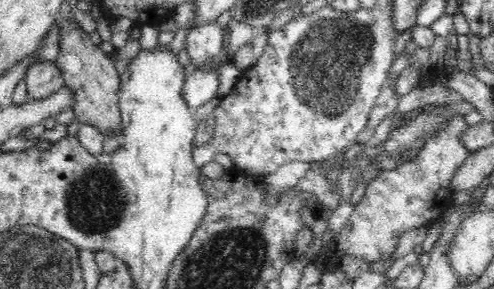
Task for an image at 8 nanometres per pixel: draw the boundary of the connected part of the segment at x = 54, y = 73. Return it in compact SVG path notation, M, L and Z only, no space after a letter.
M46 60L37 61L29 66L24 79L28 96L33 100L41 100L55 94L65 82L58 65Z

